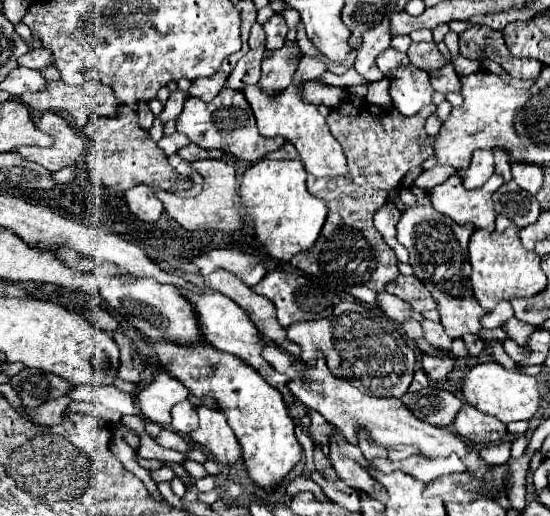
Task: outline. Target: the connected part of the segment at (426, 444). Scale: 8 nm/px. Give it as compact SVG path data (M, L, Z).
M270 344L270 346L264 346L262 358L270 366L274 366L274 370L278 370L278 372L282 372L282 374L286 374L290 378L288 388L290 388L290 392L292 392L292 396L296 400L300 400L304 406L320 412L326 418L326 422L332 424L338 432L342 432L344 438L350 444L358 444L356 428L364 426L370 432L370 438L378 446L386 446L388 448L388 446L396 446L396 444L412 444L412 446L416 446L420 450L422 456L428 456L428 458L450 456L454 452L454 454L458 454L462 458L462 462L468 468L468 474L472 476L470 490L486 492L488 496L492 496L492 492L482 482L482 476L490 468L490 464L482 462L482 458L478 454L468 452L466 450L466 442L460 440L456 434L452 434L448 428L438 428L438 426L432 426L428 422L420 422L410 410L404 408L404 404L398 398L376 398L376 396L362 394L358 388L354 388L348 382L332 376L325 358L322 358L322 354L318 354L318 358L316 358L316 366L310 366L300 358L294 360L288 352L278 348L276 344Z

